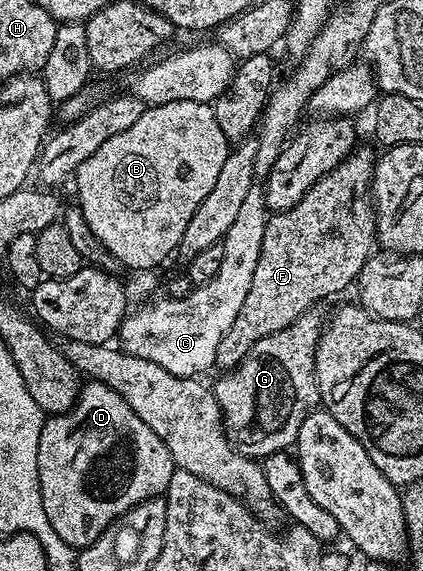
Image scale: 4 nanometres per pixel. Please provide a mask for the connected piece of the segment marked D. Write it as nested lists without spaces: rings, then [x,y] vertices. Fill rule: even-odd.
[[[96,380],[84,383],[80,387],[77,402],[69,411],[56,416],[47,416],[43,421],[41,442],[37,442],[37,474],[41,482],[41,498],[45,506],[45,514],[49,514],[49,522],[53,526],[53,530],[57,530],[59,537],[70,548],[76,550],[87,548],[93,542],[97,542],[97,538],[101,538],[101,534],[112,527],[119,517],[124,516],[129,510],[133,510],[139,504],[144,504],[146,500],[162,497],[169,486],[169,478],[173,478],[175,471],[177,469],[169,454],[169,446],[165,446],[165,442],[161,442],[161,438],[157,438],[157,434],[153,434],[153,430],[149,430],[149,426],[145,426],[145,422],[141,422],[141,418],[137,418],[137,414],[133,414],[133,406],[129,406],[129,402],[125,402],[125,398],[121,398],[121,394],[117,394],[117,390]]]

